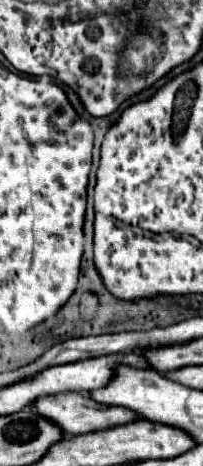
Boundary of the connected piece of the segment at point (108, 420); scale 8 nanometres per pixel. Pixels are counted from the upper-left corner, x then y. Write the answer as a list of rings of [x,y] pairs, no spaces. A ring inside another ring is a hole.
[[[61,393],[61,395],[47,395],[47,397],[37,397],[31,407],[37,409],[41,417],[47,417],[49,421],[55,421],[59,429],[63,431],[63,437],[73,437],[79,433],[91,433],[95,429],[109,429],[115,425],[123,425],[129,421],[135,421],[135,415],[129,409],[123,407],[107,407],[91,401],[83,393]]]

